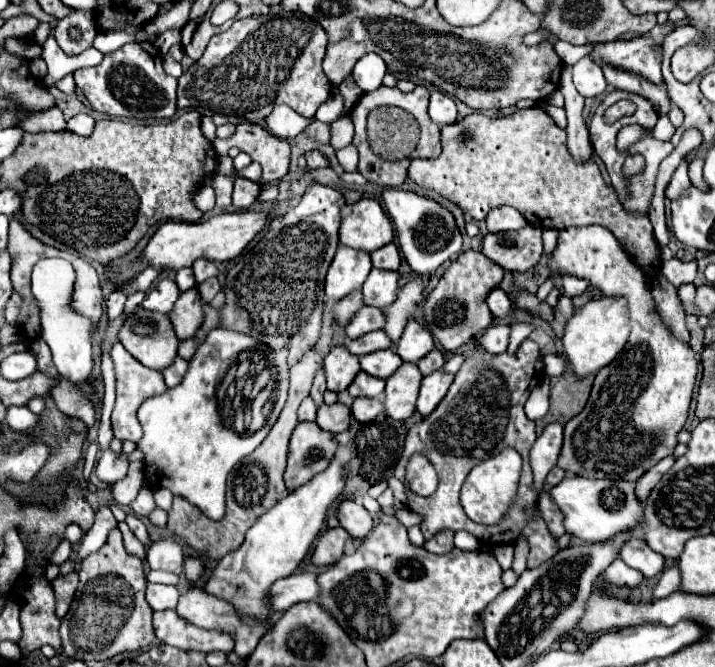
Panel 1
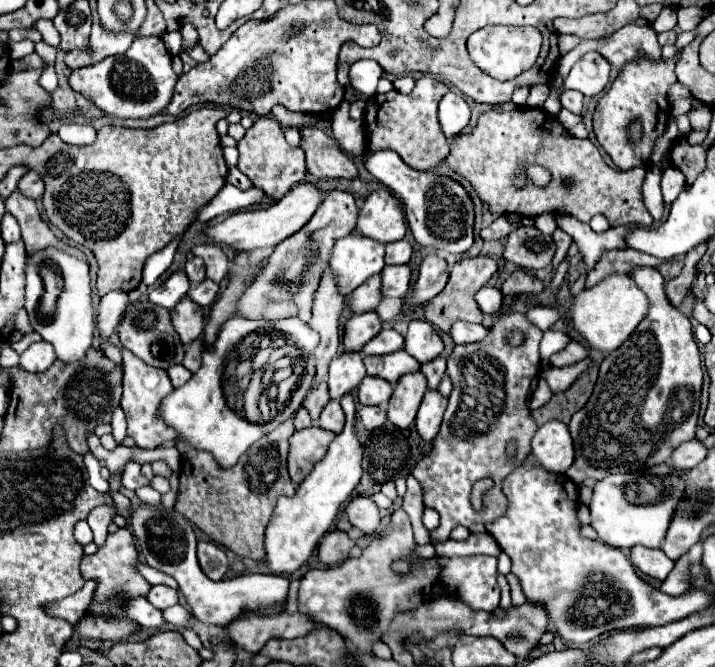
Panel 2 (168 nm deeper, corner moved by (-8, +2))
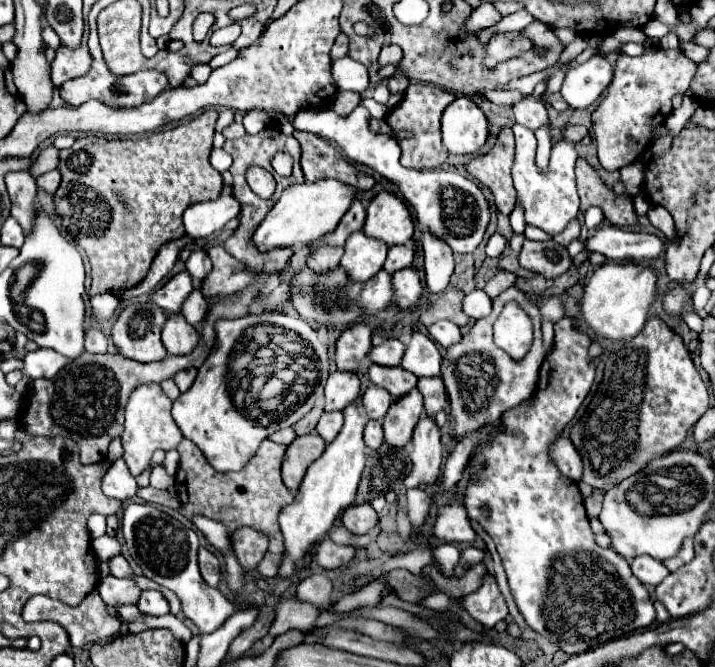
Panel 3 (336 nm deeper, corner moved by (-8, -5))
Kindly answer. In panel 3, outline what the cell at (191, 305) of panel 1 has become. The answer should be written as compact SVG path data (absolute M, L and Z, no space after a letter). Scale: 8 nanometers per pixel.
M168 315L162 329L162 341L170 355L188 355L198 345L198 331L184 319L184 315Z

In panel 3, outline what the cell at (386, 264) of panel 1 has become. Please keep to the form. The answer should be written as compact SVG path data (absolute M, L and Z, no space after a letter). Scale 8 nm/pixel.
M394 245L388 249L388 259L384 263L384 271L388 271L390 275L398 269L404 269L404 267L410 267L412 265L412 257L414 257L414 251L406 245Z

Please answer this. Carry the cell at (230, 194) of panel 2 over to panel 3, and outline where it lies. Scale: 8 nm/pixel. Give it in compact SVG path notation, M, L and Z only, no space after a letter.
M220 195L216 201L194 203L184 211L184 227L190 239L204 239L220 231L230 219L240 215L240 201L232 195Z

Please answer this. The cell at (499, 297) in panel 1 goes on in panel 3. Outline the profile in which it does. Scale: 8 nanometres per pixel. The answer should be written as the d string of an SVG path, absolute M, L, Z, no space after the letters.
M476 289L464 297L464 313L472 319L488 317L492 313L492 299L484 291Z

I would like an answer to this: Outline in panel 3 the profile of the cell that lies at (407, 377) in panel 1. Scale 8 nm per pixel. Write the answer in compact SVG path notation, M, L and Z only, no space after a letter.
M412 389L404 399L396 399L384 417L384 439L392 447L406 447L412 439L414 425L424 413L422 395L418 389Z

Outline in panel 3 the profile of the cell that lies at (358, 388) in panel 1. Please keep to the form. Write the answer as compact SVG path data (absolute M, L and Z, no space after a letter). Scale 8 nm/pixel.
M370 385L362 395L362 405L370 419L382 419L392 405L392 395L388 395L388 391L384 391L382 387Z

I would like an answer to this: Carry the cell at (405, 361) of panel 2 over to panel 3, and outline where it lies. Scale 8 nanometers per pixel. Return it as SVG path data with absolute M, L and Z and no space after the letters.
M374 363L368 369L368 377L374 385L386 389L394 399L404 397L418 383L418 377L410 371L404 371L402 367L380 367Z

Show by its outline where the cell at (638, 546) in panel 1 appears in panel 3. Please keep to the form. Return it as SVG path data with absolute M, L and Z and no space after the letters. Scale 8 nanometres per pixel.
M640 555L632 561L632 573L644 583L644 585L650 585L650 587L656 587L658 583L662 583L666 577L668 577L668 569L662 561L656 561L648 555Z

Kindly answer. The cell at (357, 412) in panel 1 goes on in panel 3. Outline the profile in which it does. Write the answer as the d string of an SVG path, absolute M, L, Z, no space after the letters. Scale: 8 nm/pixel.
M368 421L364 429L364 441L370 449L378 449L384 443L384 433L382 433L382 421Z

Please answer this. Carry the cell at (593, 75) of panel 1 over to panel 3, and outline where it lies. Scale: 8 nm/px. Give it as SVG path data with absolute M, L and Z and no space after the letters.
M594 55L564 77L560 93L572 109L584 109L598 101L598 97L602 95L610 81L612 81L610 63L606 61L606 57Z

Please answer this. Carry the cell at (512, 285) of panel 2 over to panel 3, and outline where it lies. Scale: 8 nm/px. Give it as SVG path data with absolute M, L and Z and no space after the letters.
M498 271L498 273L488 281L488 285L484 287L484 291L494 299L498 293L504 293L508 287L516 285L516 279L518 279L516 273L510 273L510 271Z

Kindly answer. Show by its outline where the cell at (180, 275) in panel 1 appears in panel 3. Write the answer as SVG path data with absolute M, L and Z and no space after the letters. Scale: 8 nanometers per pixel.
M200 249L200 251L194 251L192 255L190 255L190 259L186 261L186 271L192 275L192 279L194 281L204 281L204 277L210 273L210 267L212 267L212 263L210 263L210 259L208 259L208 255L206 255L206 251L204 249Z

